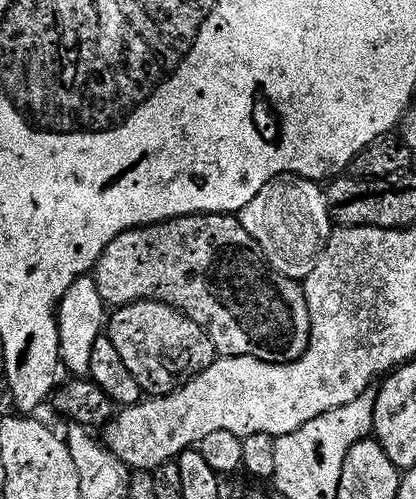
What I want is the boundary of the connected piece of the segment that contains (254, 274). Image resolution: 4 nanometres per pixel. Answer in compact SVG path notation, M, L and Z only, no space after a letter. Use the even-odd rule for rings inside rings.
M201 212L198 216L179 216L173 220L164 220L160 224L146 224L142 228L131 228L129 232L118 234L118 238L114 238L114 242L110 242L110 246L106 246L102 258L98 258L94 275L98 294L102 294L105 305L109 309L115 310L139 300L162 300L170 307L189 316L194 322L198 322L198 326L204 328L204 333L210 338L210 342L214 342L216 351L221 357L249 356L258 358L267 364L292 364L298 358L302 358L302 354L306 354L308 343L312 337L312 311L306 302L303 283L273 274L267 260L264 259L264 251L258 246L258 242L254 242L254 238L250 238L250 234L246 234L242 222L232 214Z

